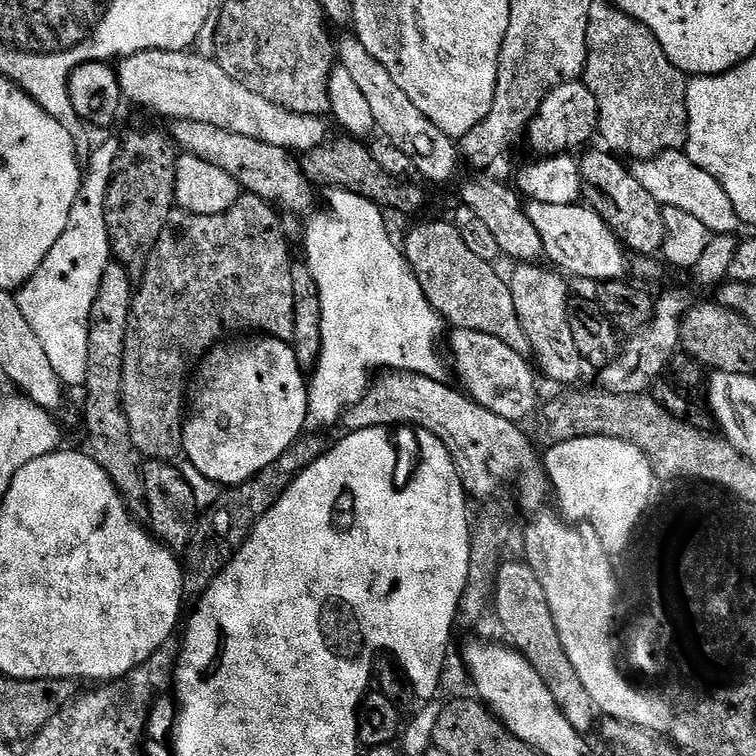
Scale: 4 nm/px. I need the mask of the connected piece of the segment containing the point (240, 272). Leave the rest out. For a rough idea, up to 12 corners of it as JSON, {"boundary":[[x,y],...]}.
{"boundary":[[173,210],[132,298],[122,407],[181,455],[190,369],[233,334],[289,342],[281,213]]}

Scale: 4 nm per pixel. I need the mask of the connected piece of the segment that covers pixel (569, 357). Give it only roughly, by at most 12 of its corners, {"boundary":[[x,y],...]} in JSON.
{"boundary":[[534,262],[509,286],[539,373],[572,386],[586,365],[567,279]]}

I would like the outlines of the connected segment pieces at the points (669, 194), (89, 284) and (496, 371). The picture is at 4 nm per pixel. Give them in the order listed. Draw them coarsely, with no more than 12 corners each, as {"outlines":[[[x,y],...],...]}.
{"outlines":[[[683,151],[630,171],[660,205],[694,214],[709,232],[742,221],[722,186]],[[63,233],[14,299],[61,384],[88,383],[110,238]],[[452,328],[463,391],[486,410],[524,422],[538,376],[490,334]]]}

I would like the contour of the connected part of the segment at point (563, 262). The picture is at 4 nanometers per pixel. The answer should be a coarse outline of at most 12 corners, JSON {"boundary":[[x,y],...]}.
{"boundary":[[530,202],[545,259],[595,282],[626,276],[608,221],[581,203]]}

